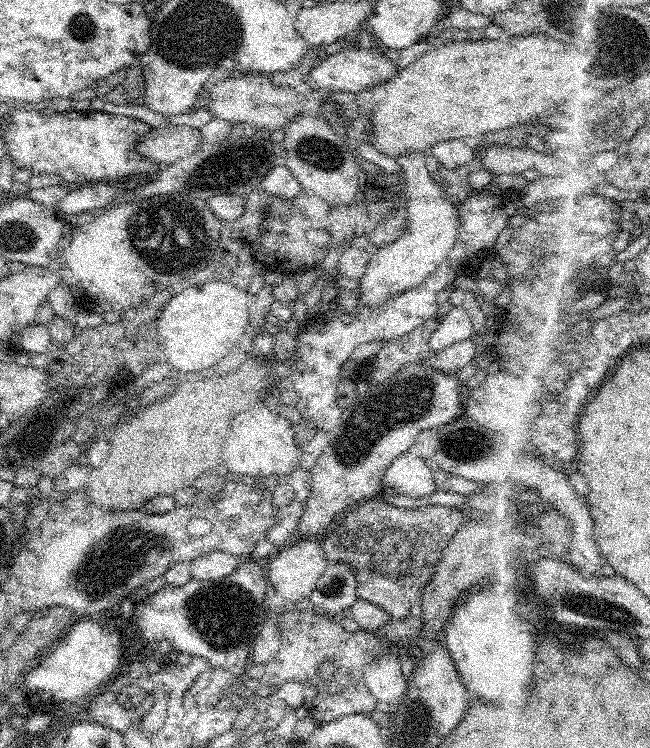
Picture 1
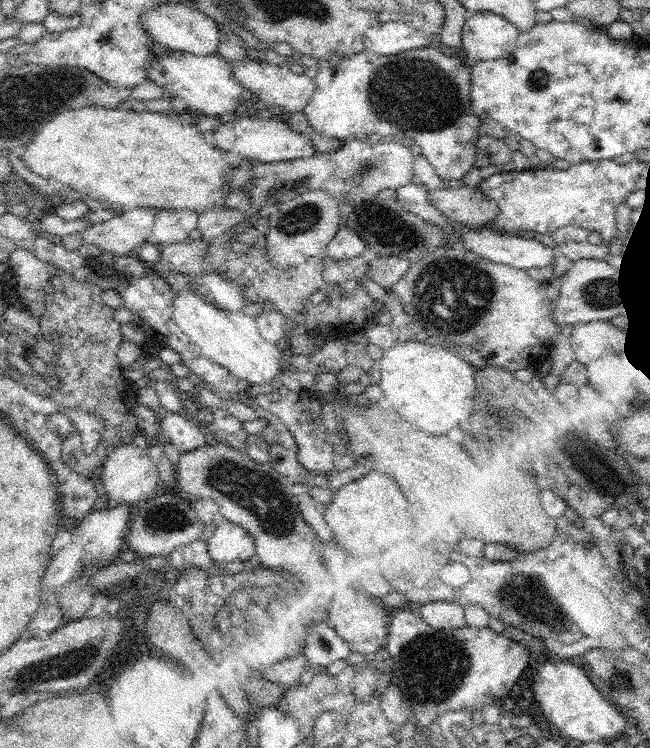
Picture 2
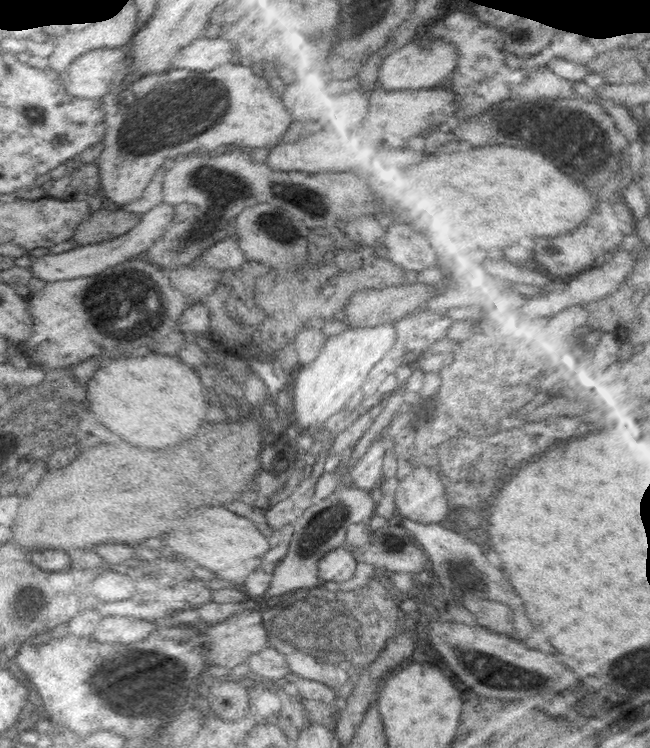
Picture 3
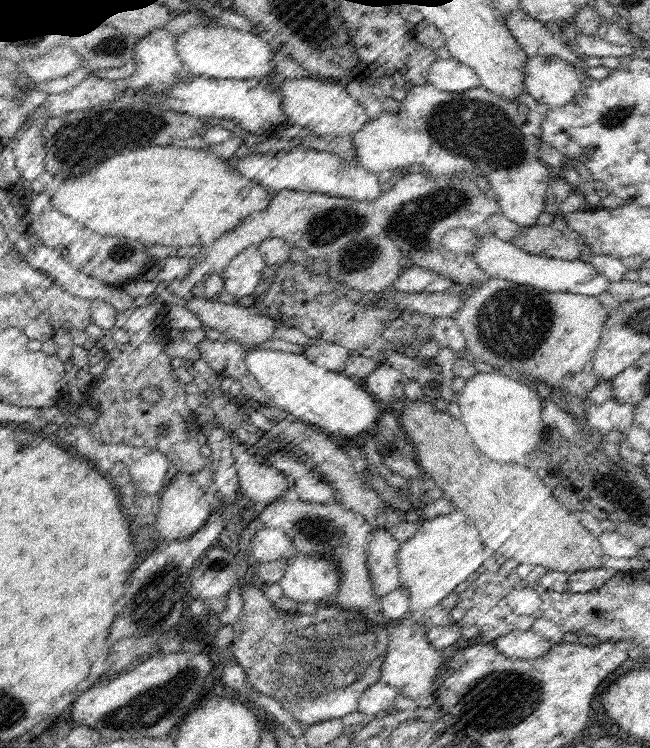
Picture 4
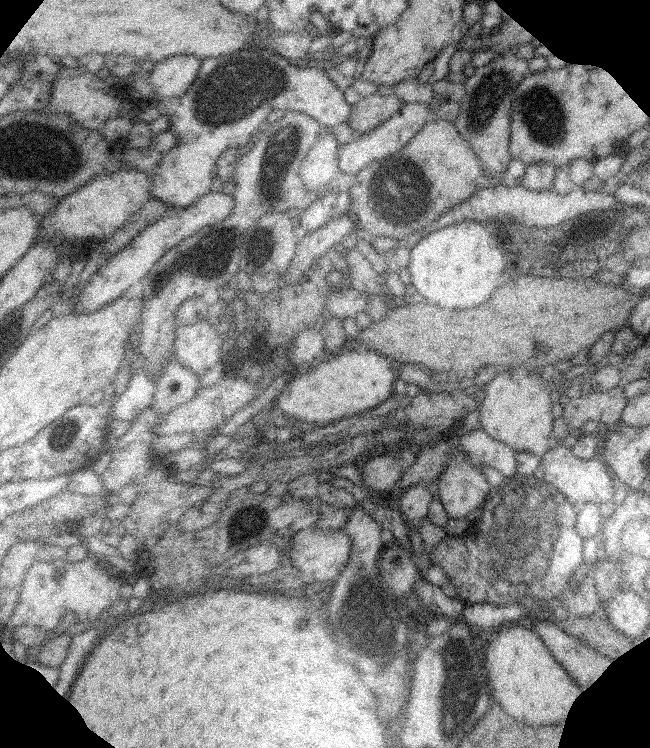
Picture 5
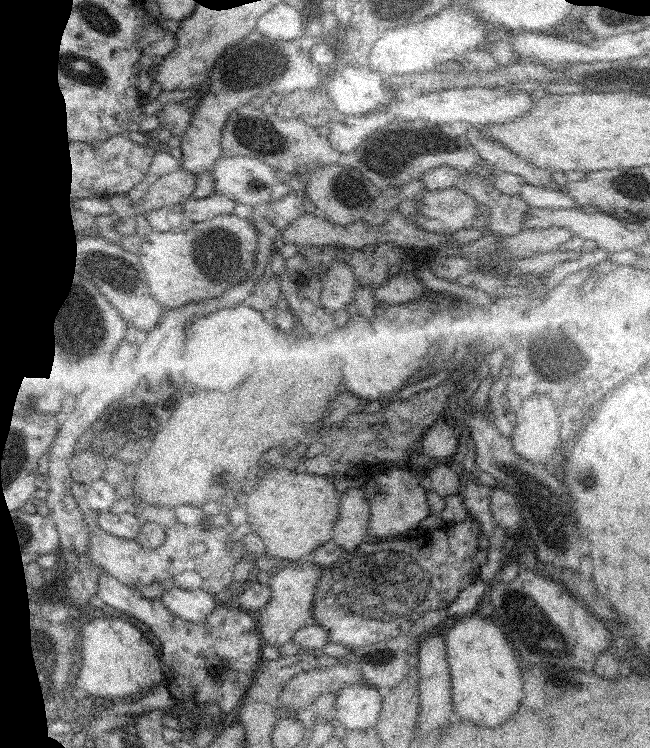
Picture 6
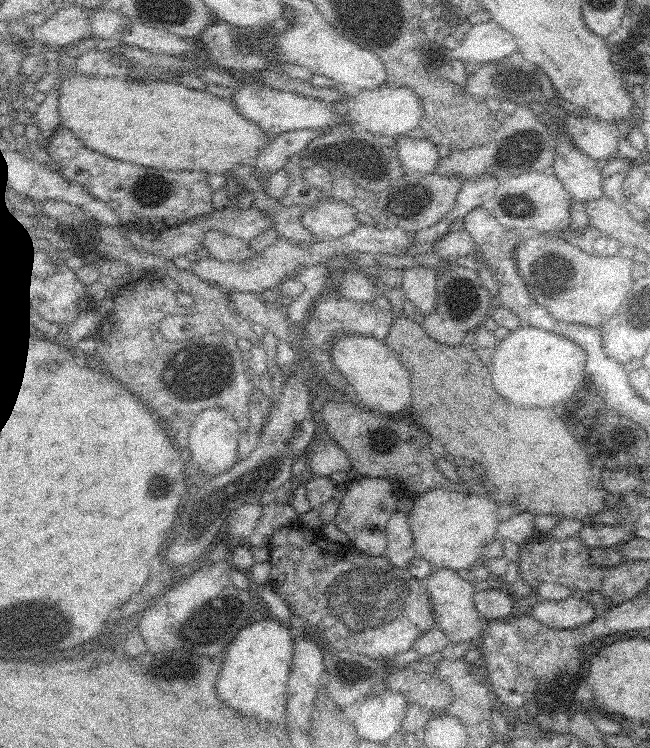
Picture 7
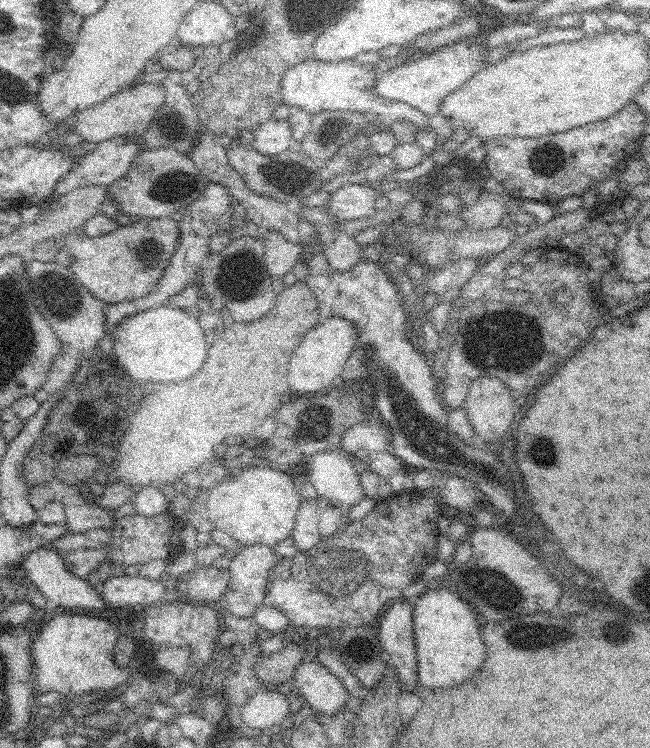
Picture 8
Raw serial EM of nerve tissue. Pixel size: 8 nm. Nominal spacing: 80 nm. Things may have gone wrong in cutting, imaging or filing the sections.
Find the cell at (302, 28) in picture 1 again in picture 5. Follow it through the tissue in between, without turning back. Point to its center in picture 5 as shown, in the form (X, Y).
(98, 211)

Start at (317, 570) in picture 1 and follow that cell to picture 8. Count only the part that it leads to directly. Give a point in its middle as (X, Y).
(249, 571)

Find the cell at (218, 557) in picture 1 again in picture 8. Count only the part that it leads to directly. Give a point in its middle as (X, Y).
(136, 591)

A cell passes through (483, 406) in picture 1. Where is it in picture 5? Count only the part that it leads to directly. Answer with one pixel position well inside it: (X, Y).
(322, 553)

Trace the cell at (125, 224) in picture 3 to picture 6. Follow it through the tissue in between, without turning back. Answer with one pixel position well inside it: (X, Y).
(169, 190)

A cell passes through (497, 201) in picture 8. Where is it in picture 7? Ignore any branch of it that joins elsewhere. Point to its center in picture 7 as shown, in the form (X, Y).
(221, 247)

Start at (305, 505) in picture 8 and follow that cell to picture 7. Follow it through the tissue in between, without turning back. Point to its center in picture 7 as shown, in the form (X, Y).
(401, 550)

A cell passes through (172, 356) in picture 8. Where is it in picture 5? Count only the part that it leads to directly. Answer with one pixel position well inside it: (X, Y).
(458, 268)

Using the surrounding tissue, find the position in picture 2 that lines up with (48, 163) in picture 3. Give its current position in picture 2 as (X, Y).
(531, 129)

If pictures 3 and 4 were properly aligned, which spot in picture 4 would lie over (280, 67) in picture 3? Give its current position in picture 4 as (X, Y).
(381, 87)

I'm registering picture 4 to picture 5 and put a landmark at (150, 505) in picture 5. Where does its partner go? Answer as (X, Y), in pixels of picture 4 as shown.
(126, 356)

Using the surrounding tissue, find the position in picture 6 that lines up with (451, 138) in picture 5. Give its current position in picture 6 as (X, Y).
(147, 262)

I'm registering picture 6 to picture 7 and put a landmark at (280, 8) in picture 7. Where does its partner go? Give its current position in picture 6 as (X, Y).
(495, 2)

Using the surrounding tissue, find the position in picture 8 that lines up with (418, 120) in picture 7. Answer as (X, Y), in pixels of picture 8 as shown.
(276, 97)

